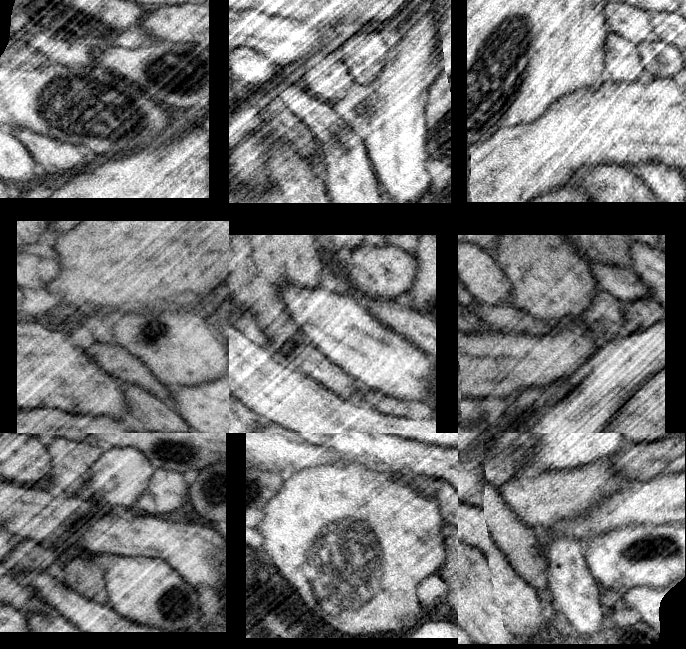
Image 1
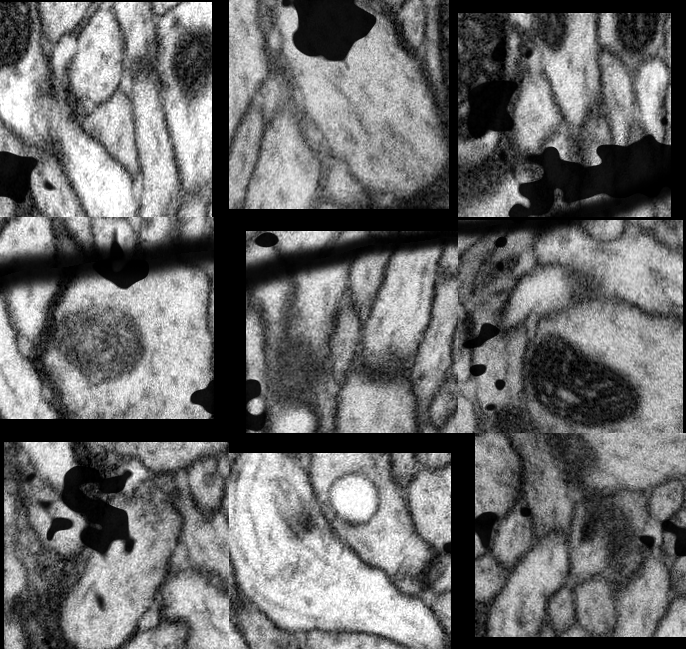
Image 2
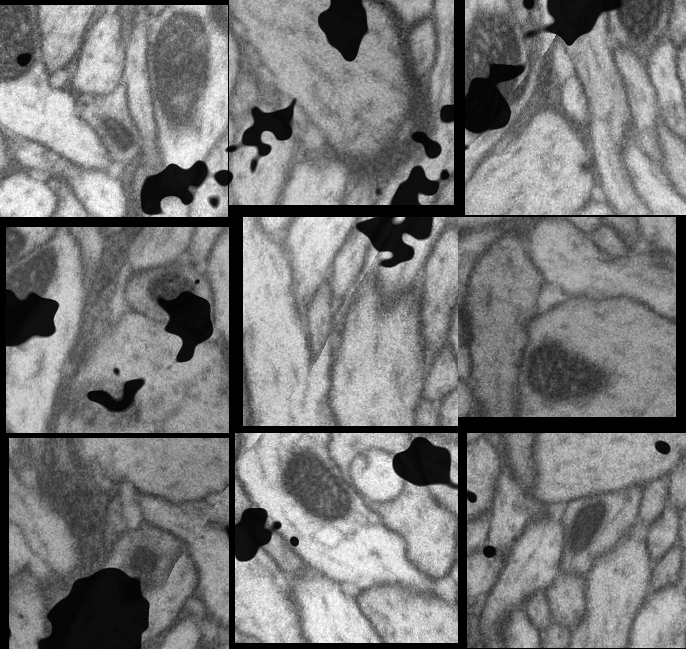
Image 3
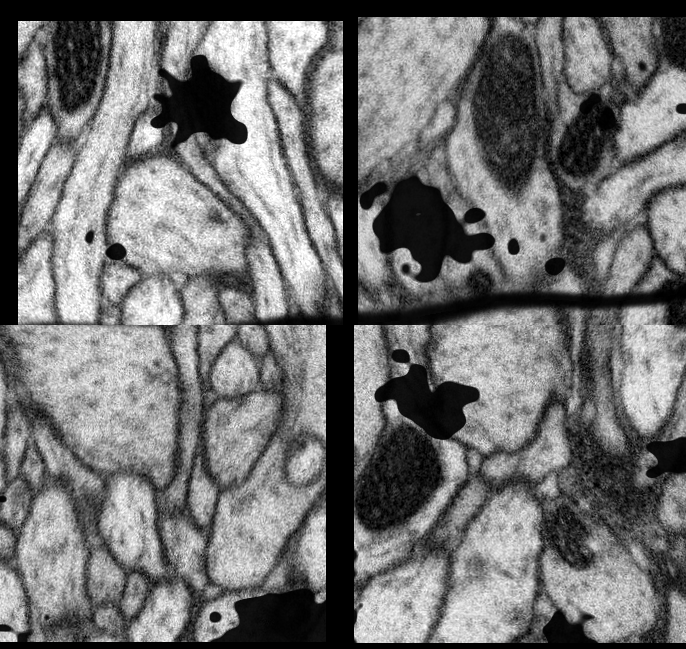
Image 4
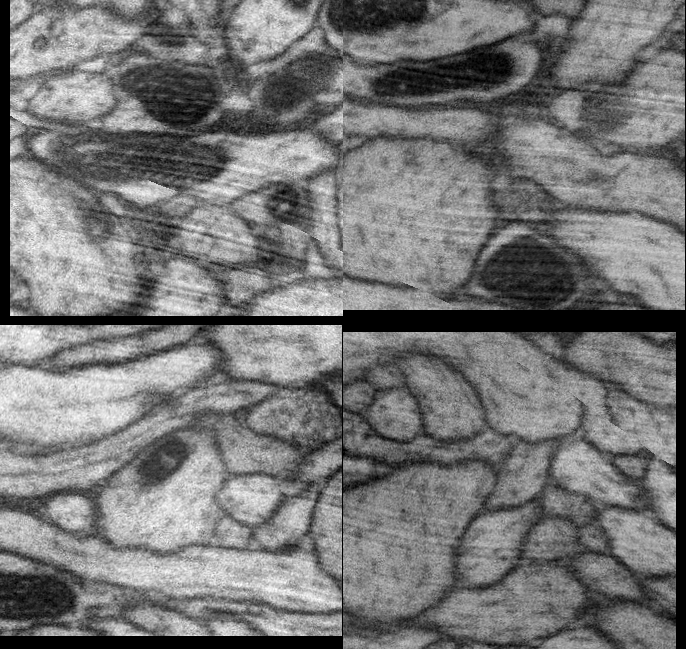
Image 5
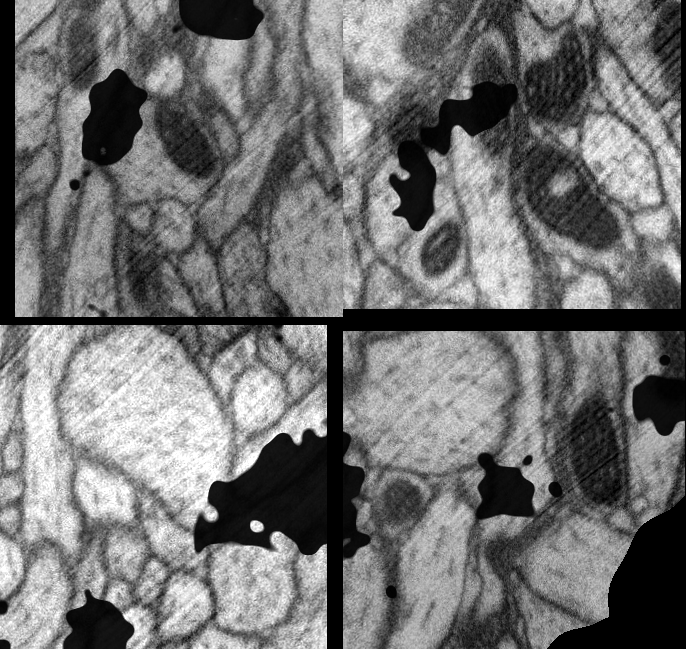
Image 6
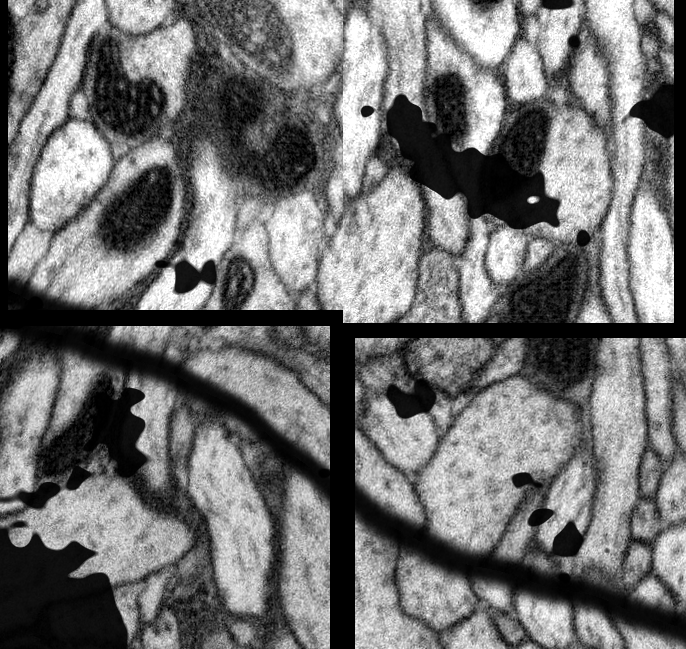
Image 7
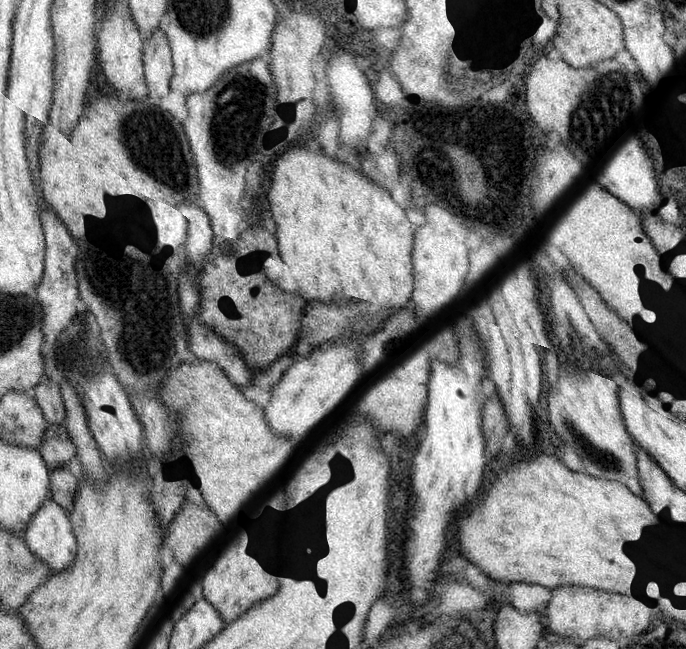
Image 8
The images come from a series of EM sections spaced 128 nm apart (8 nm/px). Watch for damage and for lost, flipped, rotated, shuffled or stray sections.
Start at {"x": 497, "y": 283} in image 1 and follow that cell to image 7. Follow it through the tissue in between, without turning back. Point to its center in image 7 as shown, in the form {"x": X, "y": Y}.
{"x": 397, "y": 422}

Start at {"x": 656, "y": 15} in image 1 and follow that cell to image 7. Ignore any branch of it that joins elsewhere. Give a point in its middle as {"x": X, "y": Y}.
{"x": 684, "y": 488}

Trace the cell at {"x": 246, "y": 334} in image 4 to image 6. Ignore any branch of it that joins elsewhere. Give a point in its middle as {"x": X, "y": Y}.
{"x": 275, "y": 354}

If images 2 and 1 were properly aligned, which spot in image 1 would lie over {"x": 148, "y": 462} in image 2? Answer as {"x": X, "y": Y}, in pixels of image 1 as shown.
{"x": 434, "y": 561}

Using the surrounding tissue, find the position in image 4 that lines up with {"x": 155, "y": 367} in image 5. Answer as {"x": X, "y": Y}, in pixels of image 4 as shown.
{"x": 289, "y": 197}

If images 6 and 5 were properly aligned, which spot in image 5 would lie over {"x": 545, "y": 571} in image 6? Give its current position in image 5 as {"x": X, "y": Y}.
{"x": 606, "y": 112}

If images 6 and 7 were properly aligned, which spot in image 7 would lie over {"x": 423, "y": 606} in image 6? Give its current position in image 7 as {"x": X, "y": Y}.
{"x": 262, "y": 608}

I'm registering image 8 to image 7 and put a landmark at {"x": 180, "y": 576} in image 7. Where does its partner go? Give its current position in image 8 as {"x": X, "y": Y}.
{"x": 490, "y": 585}

